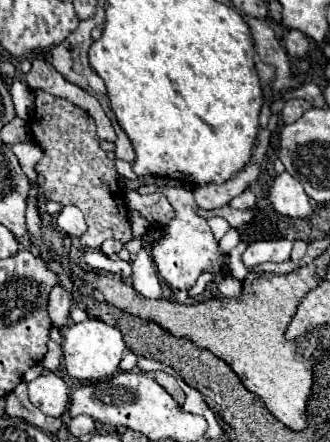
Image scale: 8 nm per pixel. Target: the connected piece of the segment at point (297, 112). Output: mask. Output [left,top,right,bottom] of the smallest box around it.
[282,100,312,124]

